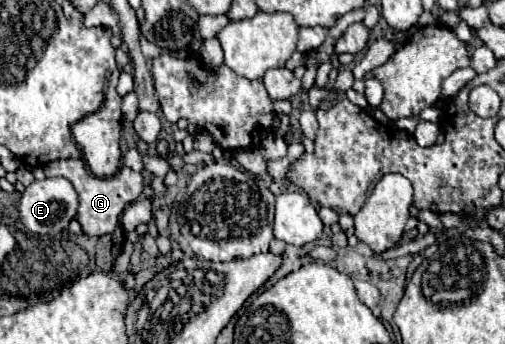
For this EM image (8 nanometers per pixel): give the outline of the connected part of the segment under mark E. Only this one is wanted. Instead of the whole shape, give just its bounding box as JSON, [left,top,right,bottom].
[18,178,78,236]

